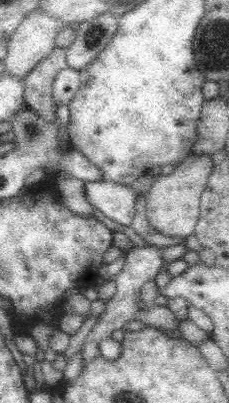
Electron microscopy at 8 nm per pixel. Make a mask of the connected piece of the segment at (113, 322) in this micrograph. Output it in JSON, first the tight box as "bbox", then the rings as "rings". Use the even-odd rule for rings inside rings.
{"bbox":[81,246,164,368],"rings":[[[157,246],[133,247],[131,251],[126,253],[125,263],[120,272],[113,277],[116,280],[116,292],[106,304],[107,307],[100,314],[100,318],[93,326],[91,331],[86,336],[82,345],[81,357],[83,358],[82,367],[84,368],[87,363],[91,363],[95,357],[100,356],[99,343],[107,337],[118,335],[121,327],[128,321],[133,319],[133,315],[140,309],[137,308],[137,301],[140,297],[139,291],[141,287],[153,279],[159,269],[164,265],[163,258],[161,258],[161,250]]]}

